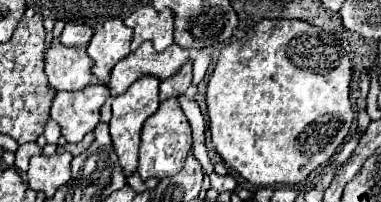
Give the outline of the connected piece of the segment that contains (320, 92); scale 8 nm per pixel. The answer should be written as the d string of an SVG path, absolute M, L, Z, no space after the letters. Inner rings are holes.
M262 19L246 37L220 51L216 69L208 81L208 117L212 143L218 155L254 185L296 185L312 171L326 165L356 118L350 99L348 51L342 41L306 21Z

